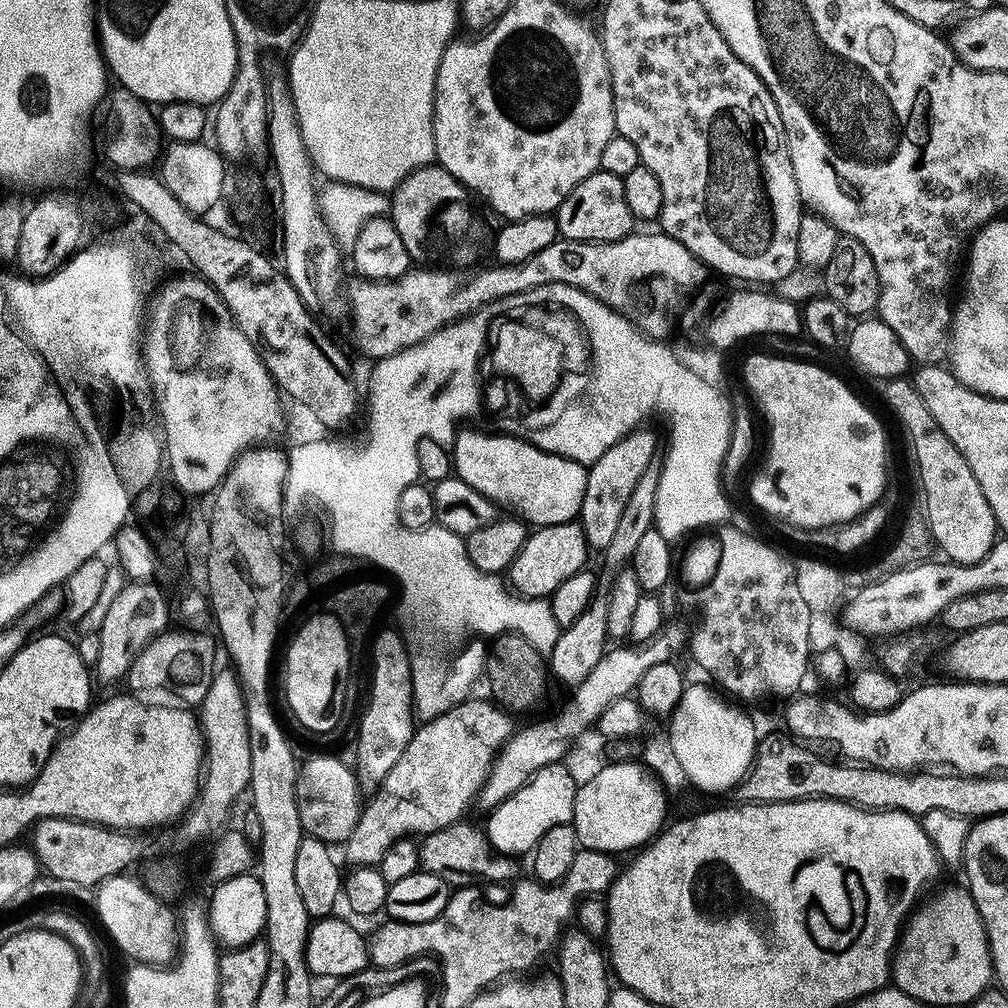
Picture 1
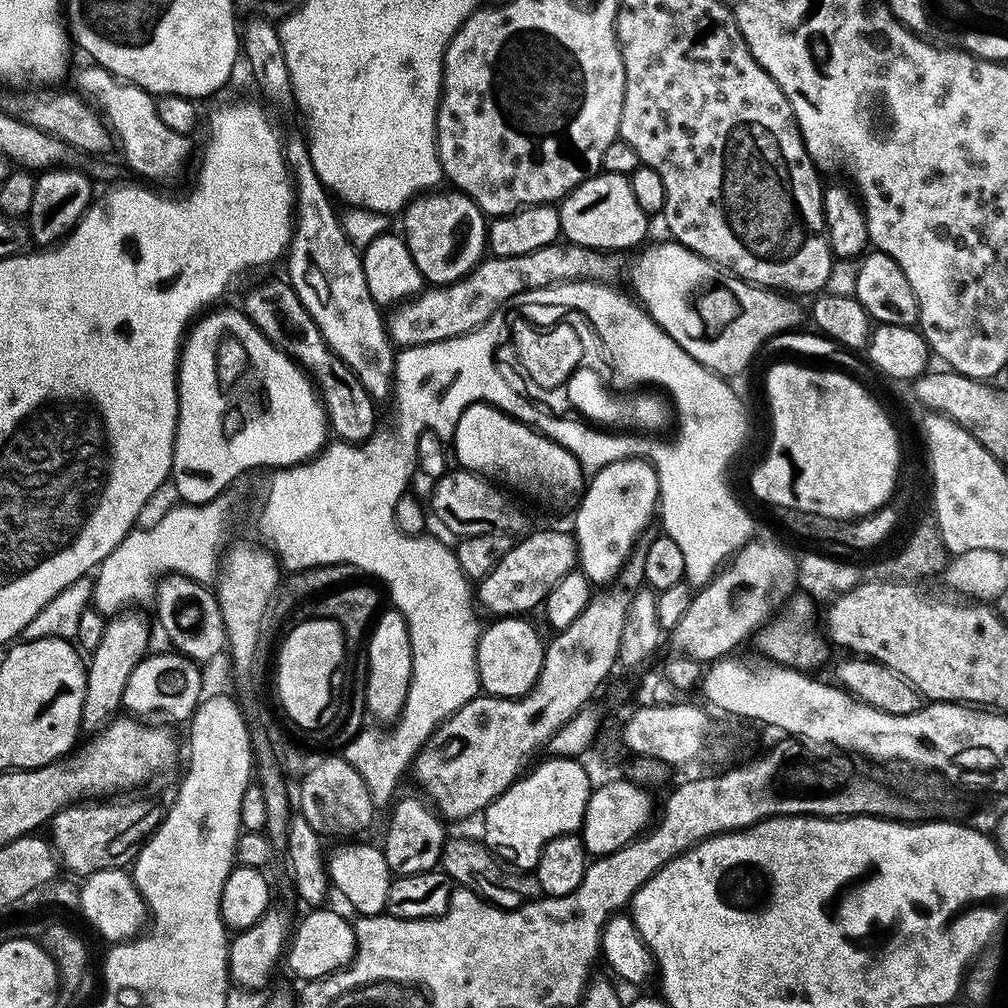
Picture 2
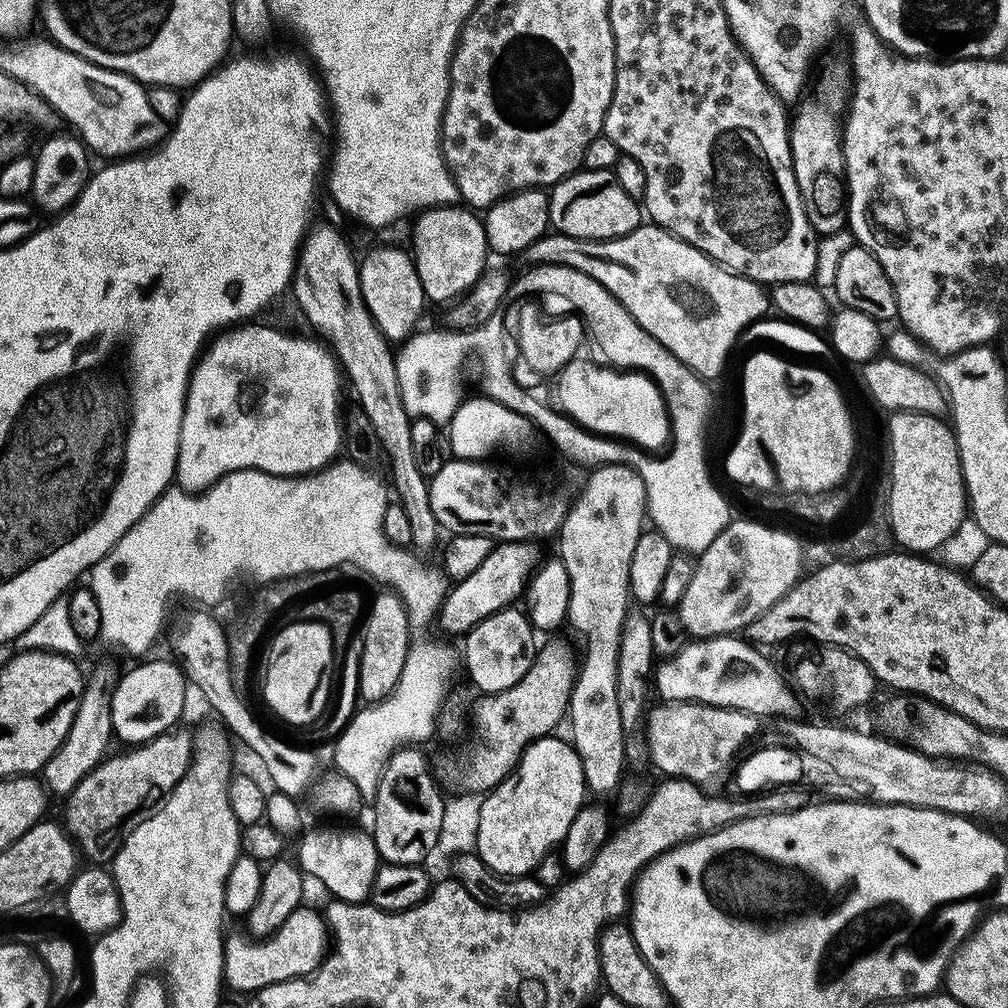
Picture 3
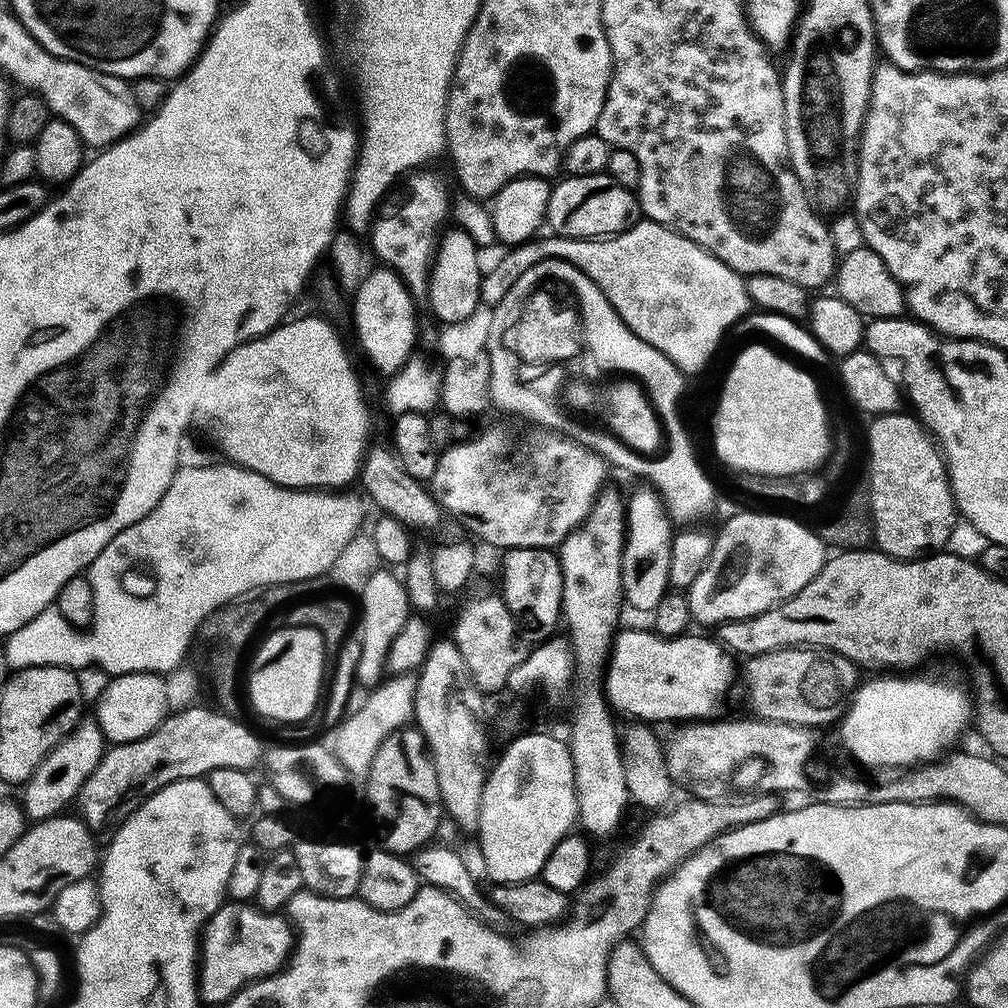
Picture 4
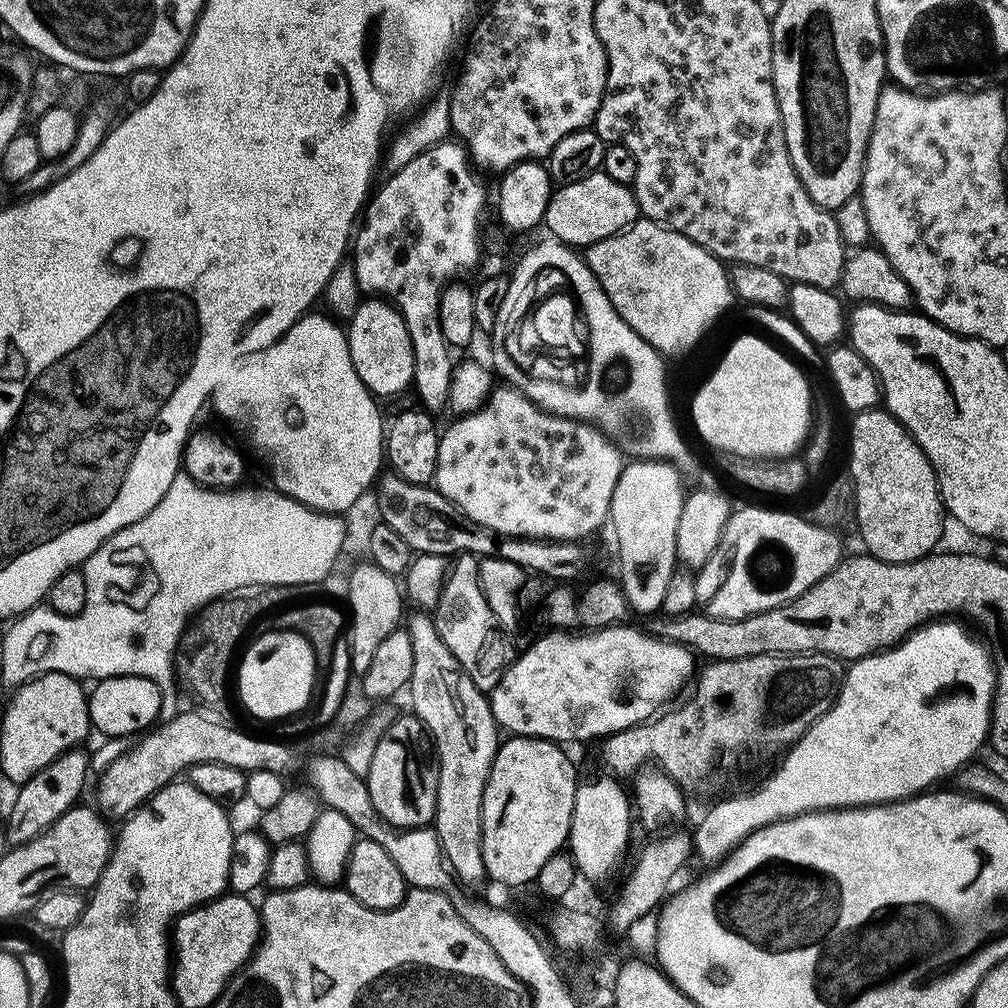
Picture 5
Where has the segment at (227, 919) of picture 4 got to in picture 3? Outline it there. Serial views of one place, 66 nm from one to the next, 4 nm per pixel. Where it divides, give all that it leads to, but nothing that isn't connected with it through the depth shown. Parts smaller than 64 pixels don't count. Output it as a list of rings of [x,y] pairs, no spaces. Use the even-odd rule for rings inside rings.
[[[301,906],[273,936],[256,939],[251,935],[227,937],[224,946],[224,983],[236,992],[255,994],[275,984],[314,976],[330,951],[327,919],[309,906]]]

